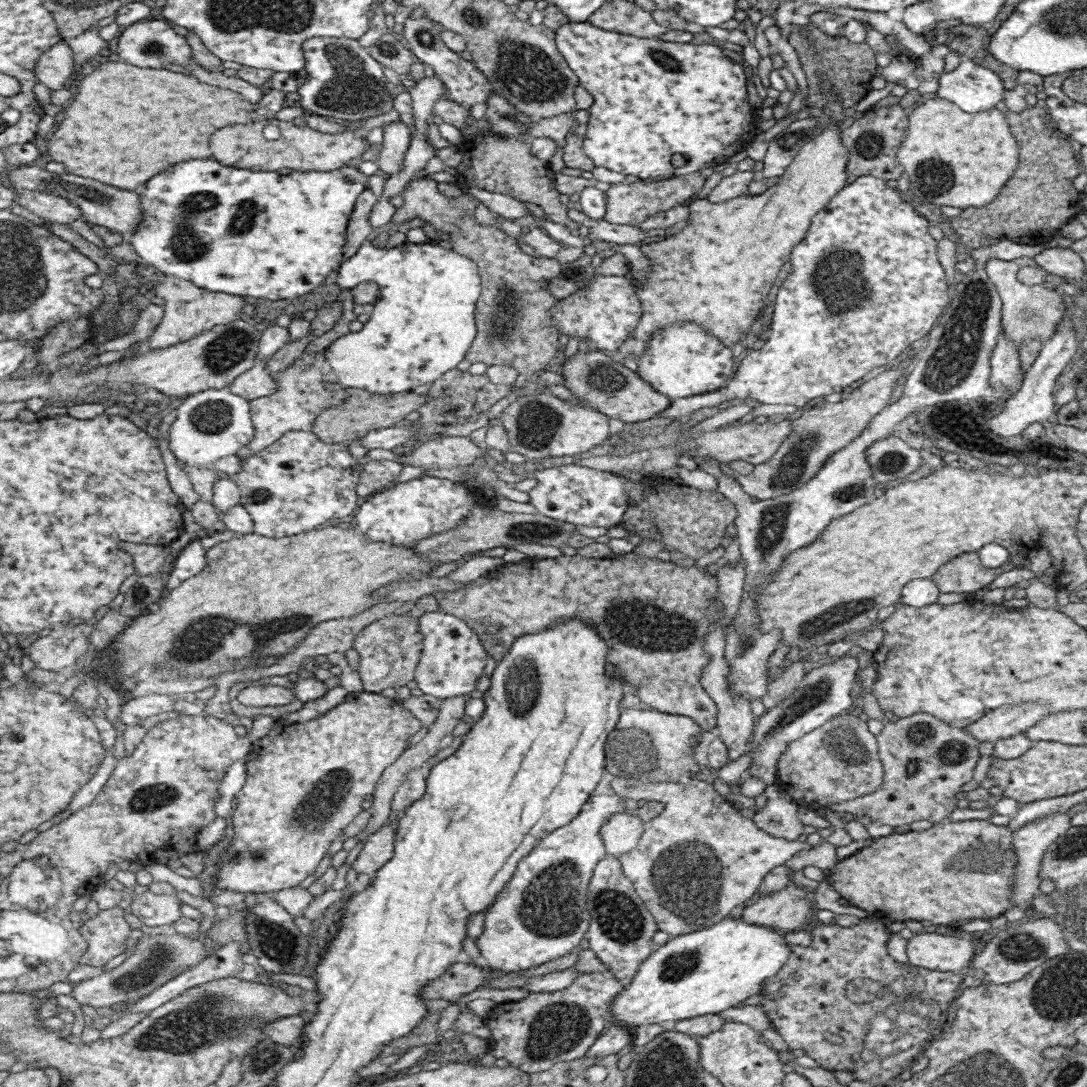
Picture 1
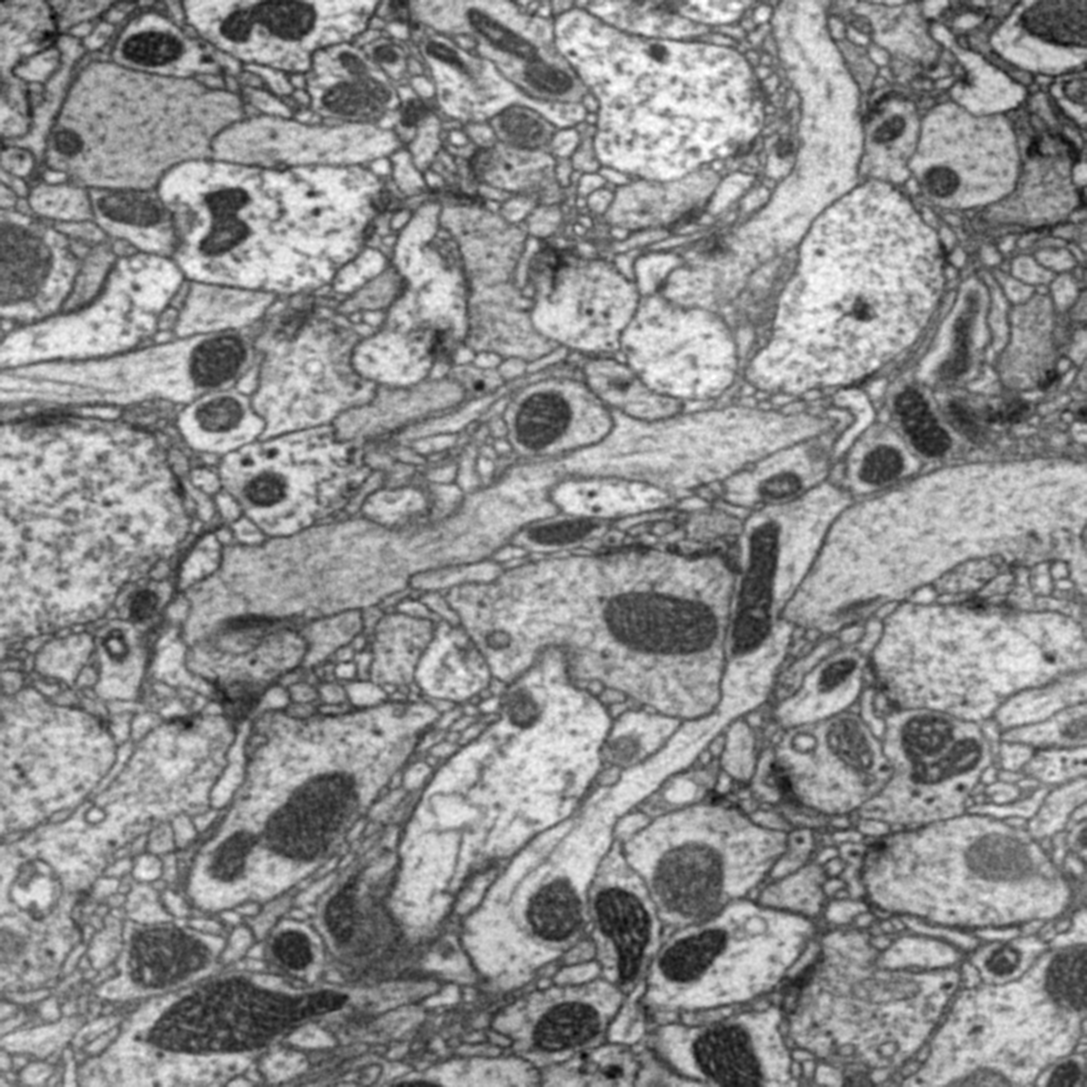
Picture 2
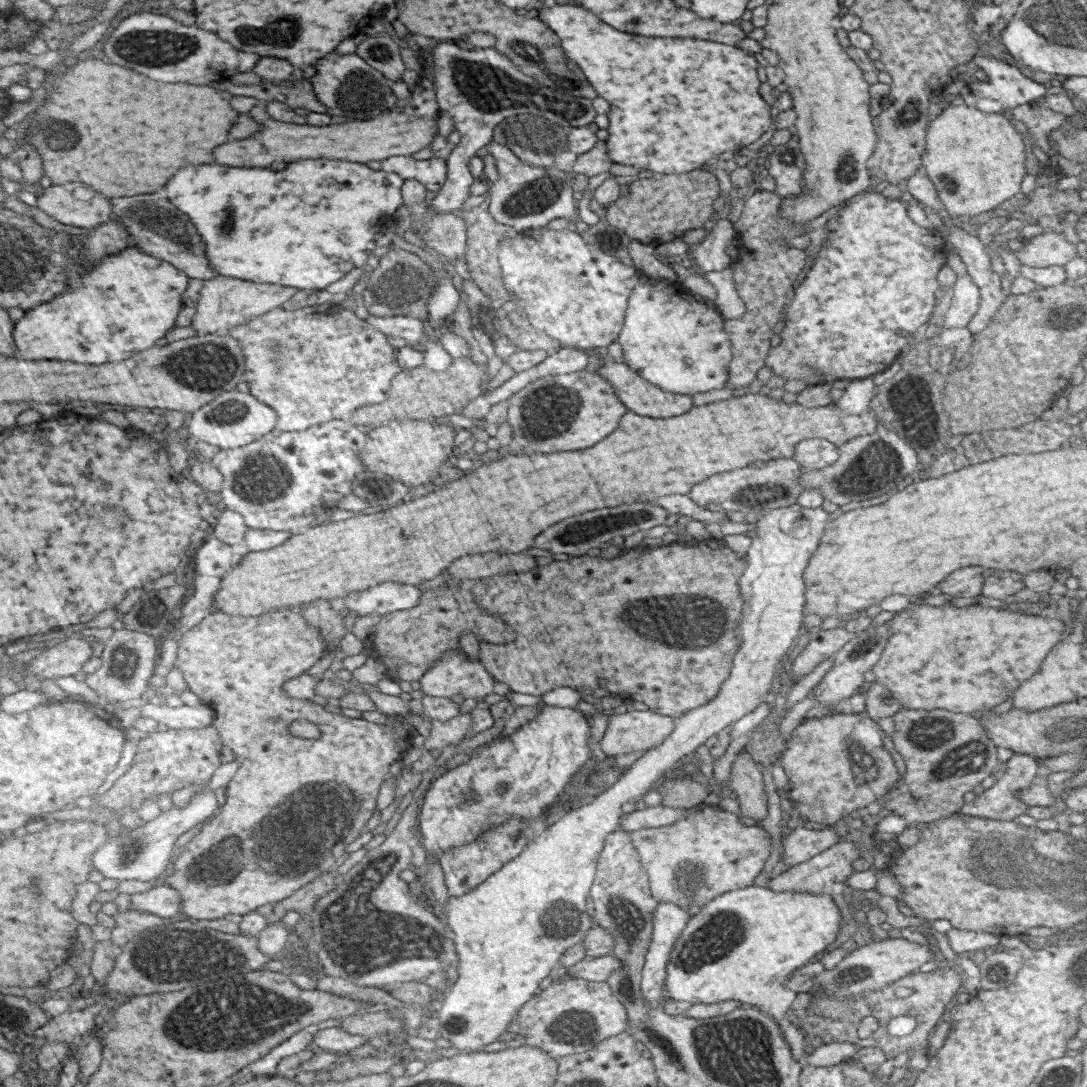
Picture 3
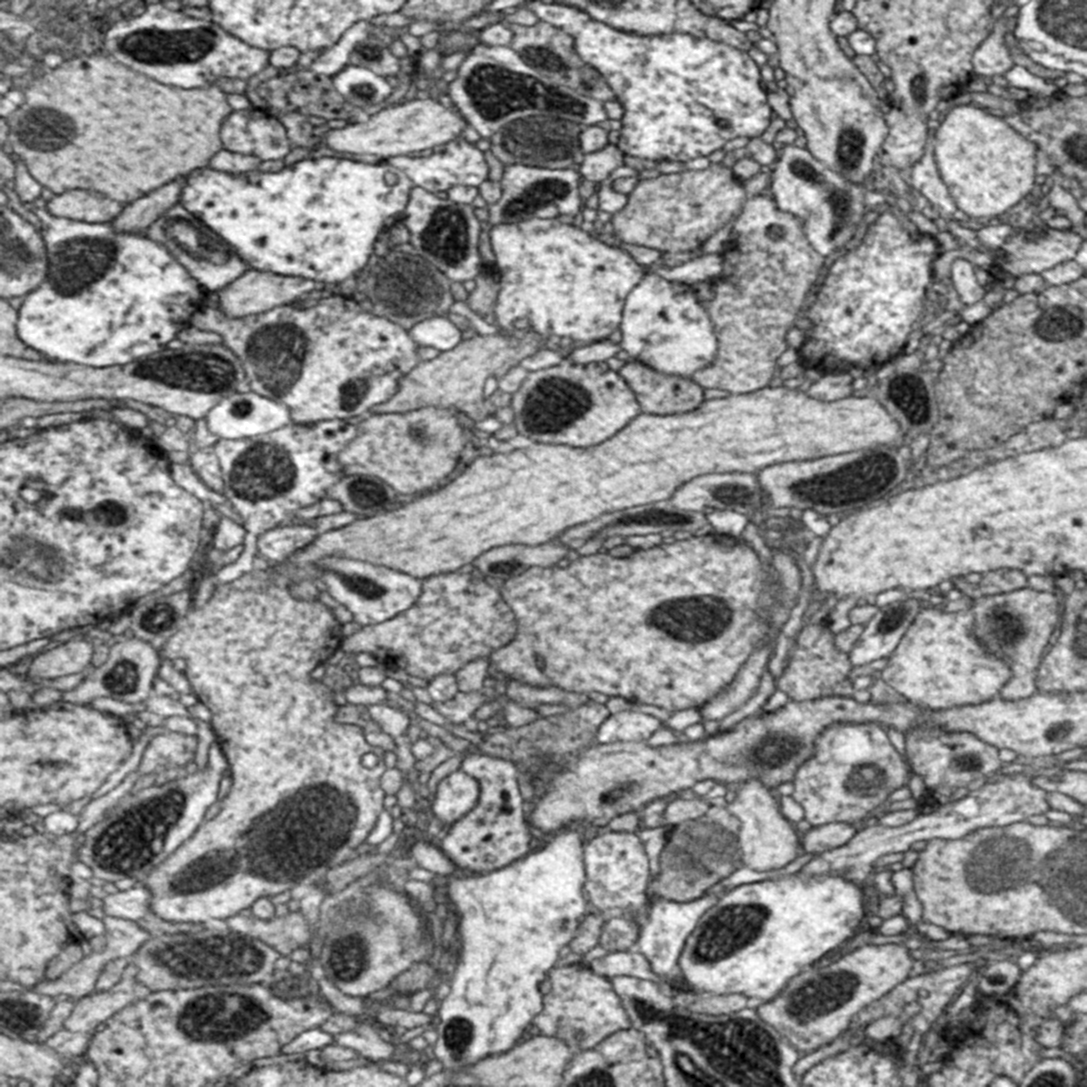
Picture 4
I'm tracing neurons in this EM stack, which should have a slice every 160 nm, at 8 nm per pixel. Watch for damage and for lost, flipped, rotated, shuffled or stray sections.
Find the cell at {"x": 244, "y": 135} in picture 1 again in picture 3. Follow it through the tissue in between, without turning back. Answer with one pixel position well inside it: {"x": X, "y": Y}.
{"x": 396, "y": 133}

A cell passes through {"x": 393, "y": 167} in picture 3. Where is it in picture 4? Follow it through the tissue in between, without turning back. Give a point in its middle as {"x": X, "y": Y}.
{"x": 462, "y": 164}

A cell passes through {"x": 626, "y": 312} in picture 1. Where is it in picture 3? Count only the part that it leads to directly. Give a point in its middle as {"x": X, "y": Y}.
{"x": 573, "y": 293}

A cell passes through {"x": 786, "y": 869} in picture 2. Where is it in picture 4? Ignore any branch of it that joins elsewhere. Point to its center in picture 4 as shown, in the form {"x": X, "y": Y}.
{"x": 822, "y": 838}

